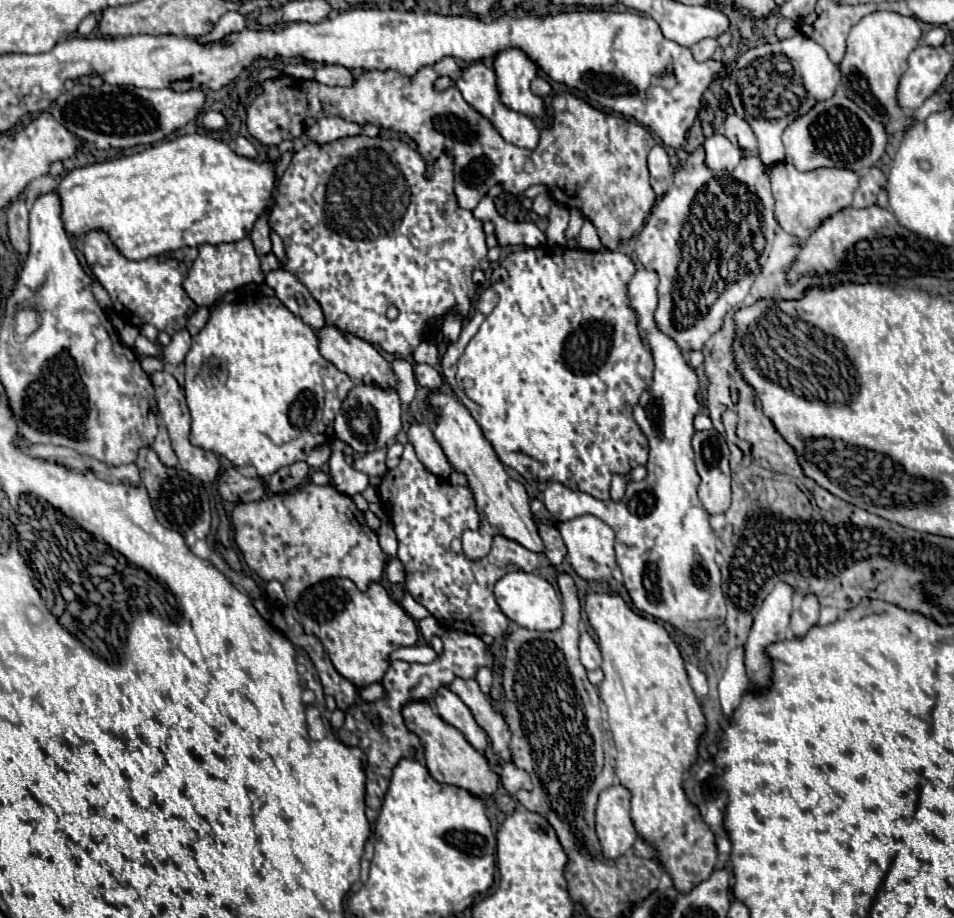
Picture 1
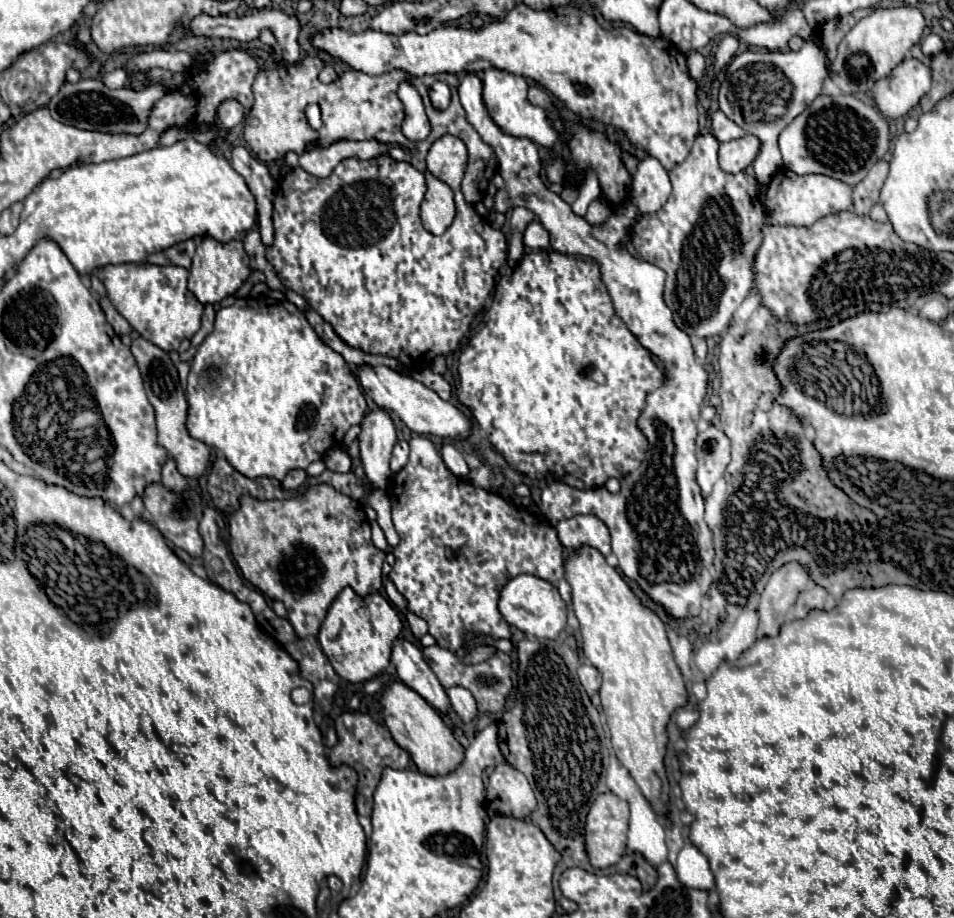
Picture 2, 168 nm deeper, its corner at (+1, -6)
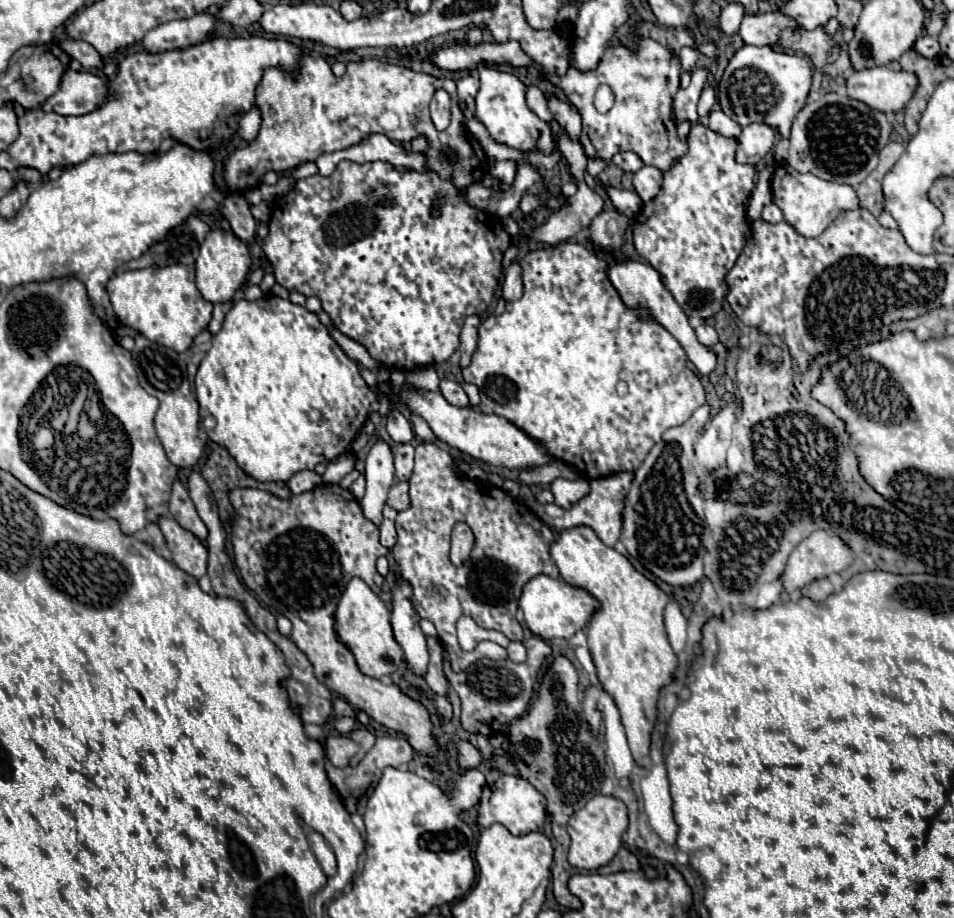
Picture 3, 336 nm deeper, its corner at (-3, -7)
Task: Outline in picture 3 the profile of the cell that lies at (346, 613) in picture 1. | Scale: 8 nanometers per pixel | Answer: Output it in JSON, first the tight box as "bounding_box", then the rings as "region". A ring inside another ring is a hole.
{"bounding_box":[334,577,402,679],"region":[[[354,577],[346,585],[342,599],[336,607],[334,619],[336,619],[336,635],[338,635],[340,643],[344,643],[352,651],[352,655],[364,675],[380,679],[384,675],[390,675],[402,663],[402,649],[392,635],[390,611],[388,611],[386,603],[362,579]]]}

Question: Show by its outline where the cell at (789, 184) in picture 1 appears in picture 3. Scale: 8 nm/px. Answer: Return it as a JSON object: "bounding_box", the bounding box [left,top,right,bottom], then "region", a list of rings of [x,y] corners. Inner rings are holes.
{"bounding_box":[772,163,860,237],"region":[[[786,163],[776,165],[776,171],[772,175],[772,193],[774,203],[784,213],[784,219],[804,237],[818,237],[842,211],[860,207],[856,191],[850,185],[824,181],[812,173],[798,173]]]}

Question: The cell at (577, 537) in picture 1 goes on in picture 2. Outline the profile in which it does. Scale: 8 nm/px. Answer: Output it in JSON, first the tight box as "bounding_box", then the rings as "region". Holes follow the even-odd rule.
{"bounding_box":[556,514,610,556],"region":[[[576,514],[572,518],[560,520],[556,524],[556,532],[562,546],[566,546],[568,550],[590,544],[598,548],[604,556],[610,554],[610,532],[606,524],[592,514]]]}

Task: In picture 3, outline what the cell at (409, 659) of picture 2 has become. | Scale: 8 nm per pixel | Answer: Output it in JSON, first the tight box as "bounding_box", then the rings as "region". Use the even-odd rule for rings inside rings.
{"bounding_box":[392,581,428,677],"region":[[[396,581],[396,587],[392,591],[392,629],[394,629],[394,639],[402,647],[406,655],[406,665],[414,675],[424,677],[426,675],[426,665],[428,665],[428,649],[426,649],[426,637],[420,631],[420,617],[414,611],[410,603],[412,589]]]}

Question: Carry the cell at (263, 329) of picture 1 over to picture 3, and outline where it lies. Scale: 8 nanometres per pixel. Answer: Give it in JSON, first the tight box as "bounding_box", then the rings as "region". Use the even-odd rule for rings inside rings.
{"bounding_box":[194,295,376,481],"region":[[[264,295],[262,299],[256,299],[256,301],[242,299],[242,301],[234,303],[234,307],[226,313],[222,329],[212,337],[210,351],[200,361],[194,387],[196,387],[196,399],[200,403],[200,427],[206,431],[206,435],[214,443],[226,447],[228,453],[236,459],[238,467],[242,471],[246,471],[250,477],[254,477],[256,481],[288,481],[298,471],[304,471],[304,469],[314,471],[314,467],[318,463],[330,463],[334,457],[338,457],[350,449],[354,437],[364,427],[364,421],[368,417],[368,409],[370,409],[372,401],[376,401],[376,395],[368,389],[366,381],[362,379],[362,375],[358,371],[358,365],[350,357],[346,357],[346,353],[336,345],[336,341],[330,337],[328,329],[318,321],[318,317],[314,313],[310,313],[306,307],[294,305],[276,295]],[[206,417],[214,419],[212,429],[204,427]]]}

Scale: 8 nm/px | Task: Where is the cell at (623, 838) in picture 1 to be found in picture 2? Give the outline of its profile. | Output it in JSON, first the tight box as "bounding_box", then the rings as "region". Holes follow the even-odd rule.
{"bounding_box":[584,792,630,868],"region":[[[604,792],[596,796],[596,800],[592,802],[586,814],[586,834],[584,834],[586,856],[594,868],[608,868],[624,856],[626,836],[628,836],[628,818],[630,818],[630,810],[626,808],[626,802],[622,798],[618,798],[612,792]]]}

